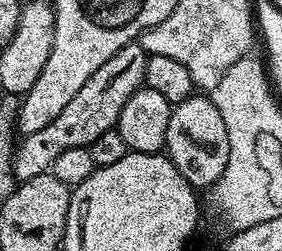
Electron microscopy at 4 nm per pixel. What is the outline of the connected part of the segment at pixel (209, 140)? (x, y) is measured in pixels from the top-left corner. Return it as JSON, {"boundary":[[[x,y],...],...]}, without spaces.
{"boundary":[[[194,94],[173,105],[171,122],[167,122],[164,151],[179,170],[179,174],[183,174],[183,178],[187,178],[187,182],[192,184],[194,189],[209,190],[216,184],[227,166],[229,143],[227,126],[223,126],[223,117],[220,116],[219,110],[215,110],[208,95]]]}

